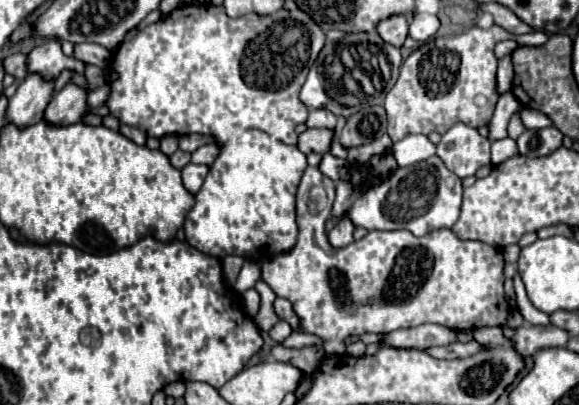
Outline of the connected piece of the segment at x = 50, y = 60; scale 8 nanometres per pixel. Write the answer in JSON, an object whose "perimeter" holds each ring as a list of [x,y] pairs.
{"perimeter":[[[45,41],[43,45],[35,47],[29,55],[27,55],[27,73],[37,73],[41,75],[45,81],[53,81],[61,75],[61,71],[69,69],[73,73],[83,75],[85,63],[75,59],[75,57],[65,57],[61,51],[59,41]]]}

